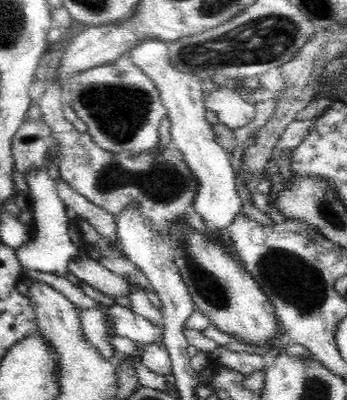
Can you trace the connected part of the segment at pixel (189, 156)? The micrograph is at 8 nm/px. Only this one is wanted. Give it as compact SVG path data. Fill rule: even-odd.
M144 39L140 45L130 49L134 63L152 78L159 89L167 117L172 122L171 143L180 150L188 170L196 176L198 193L194 197L194 210L203 217L207 233L218 237L221 229L228 229L238 214L247 211L246 201L235 181L237 175L230 163L231 156L216 143L213 127L207 120L202 94L203 79L180 70L169 53L170 45L159 39Z

